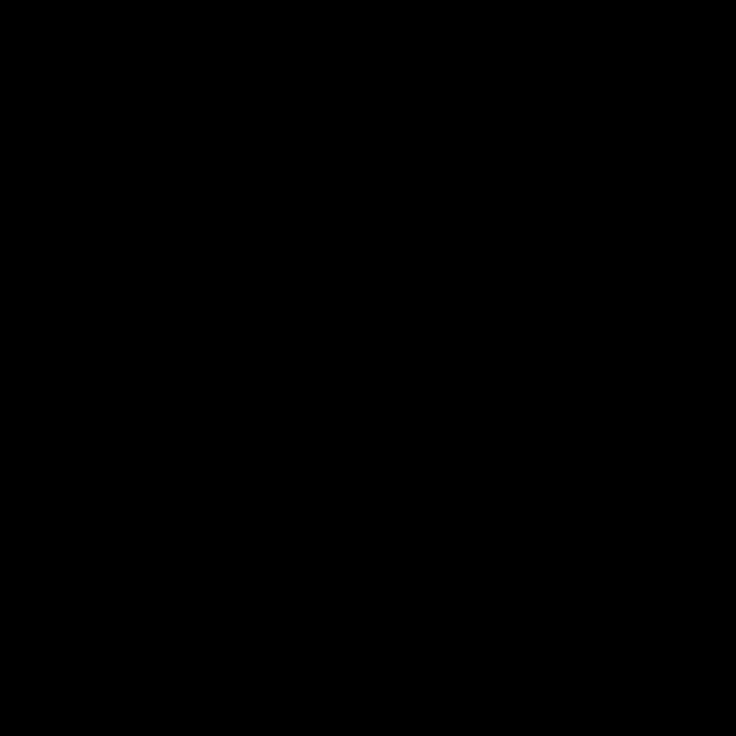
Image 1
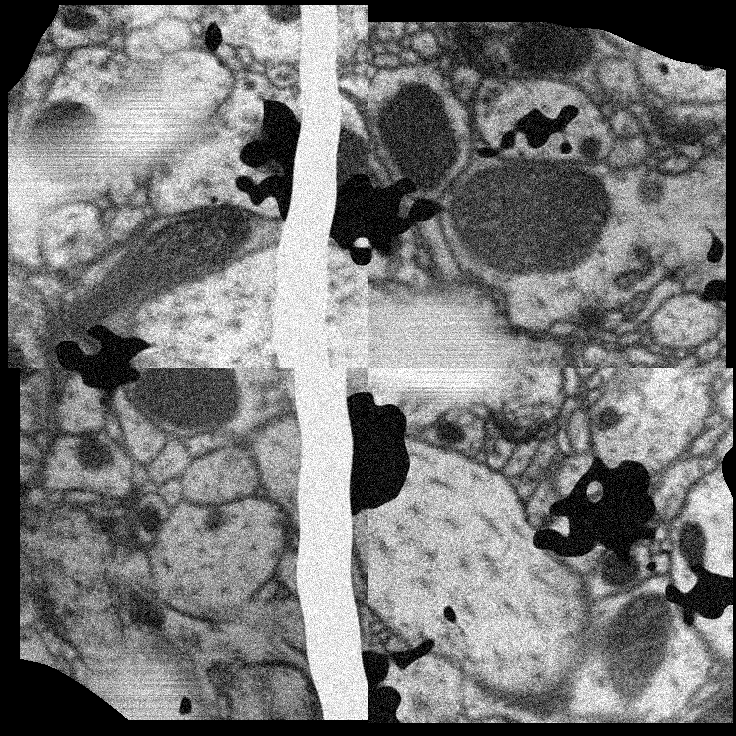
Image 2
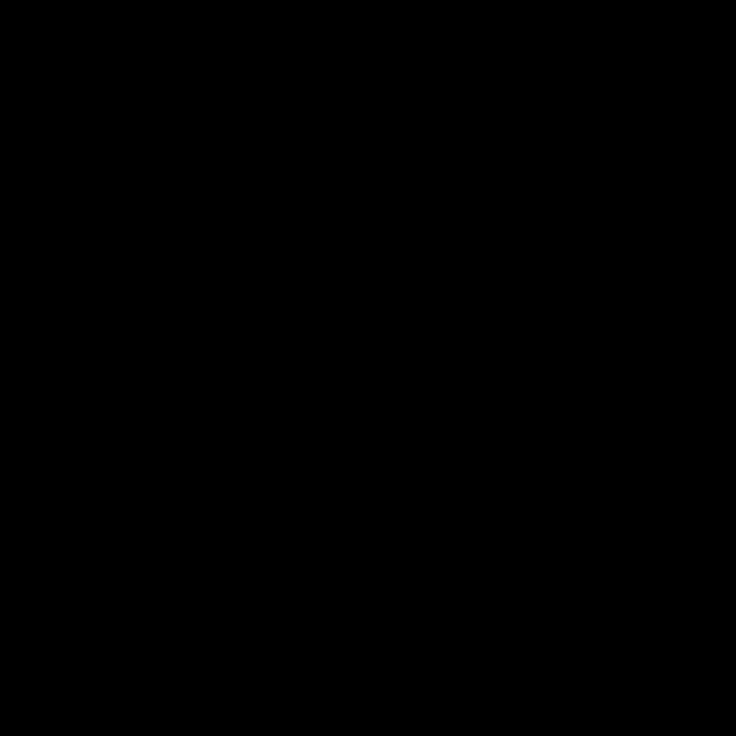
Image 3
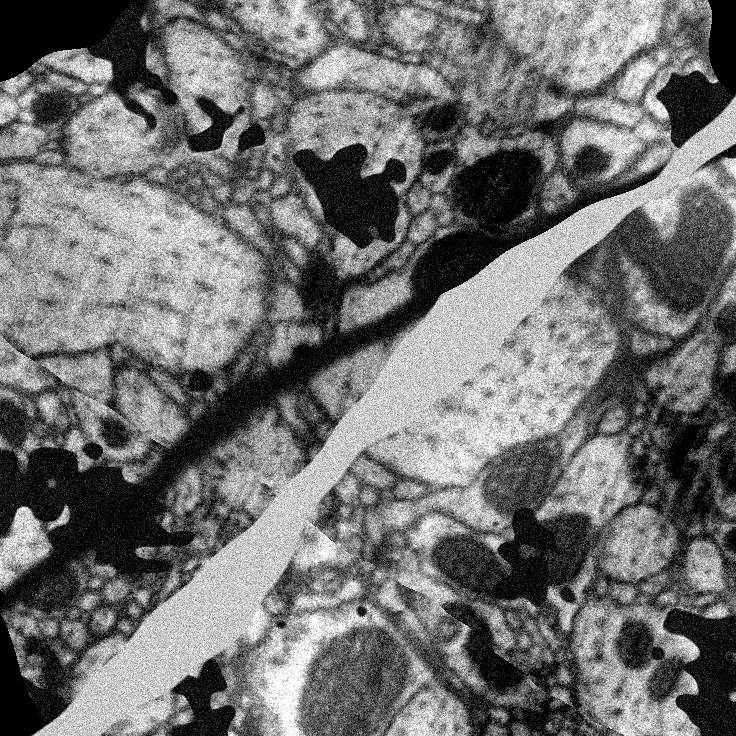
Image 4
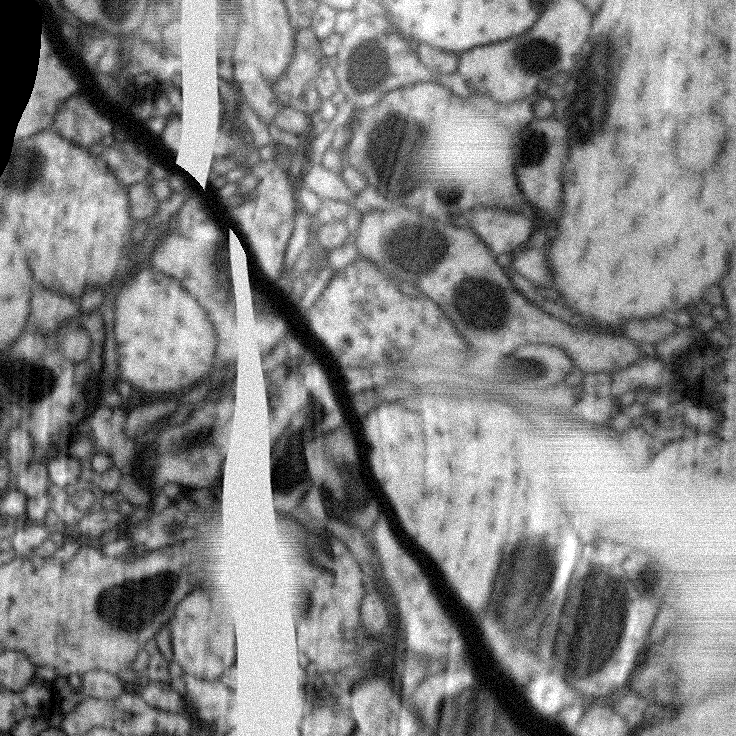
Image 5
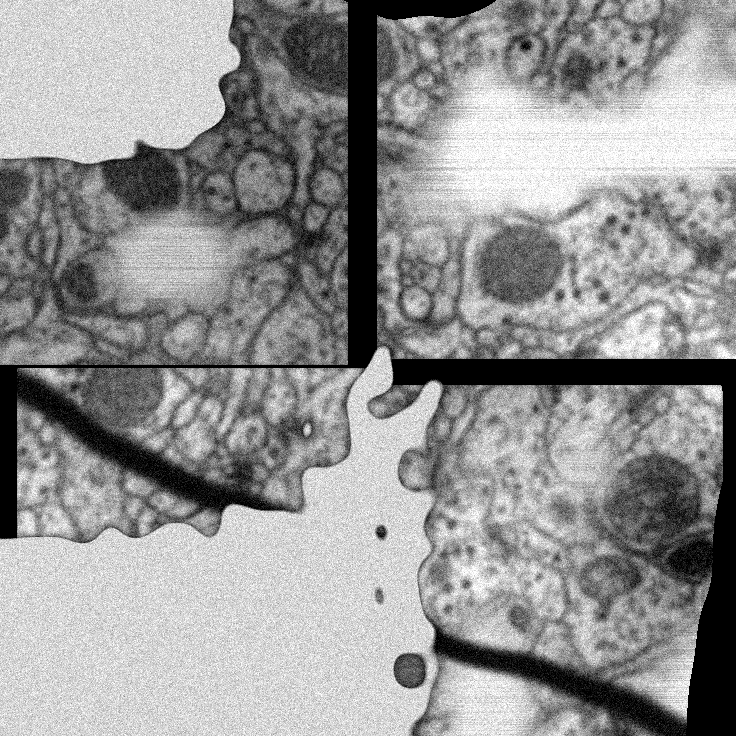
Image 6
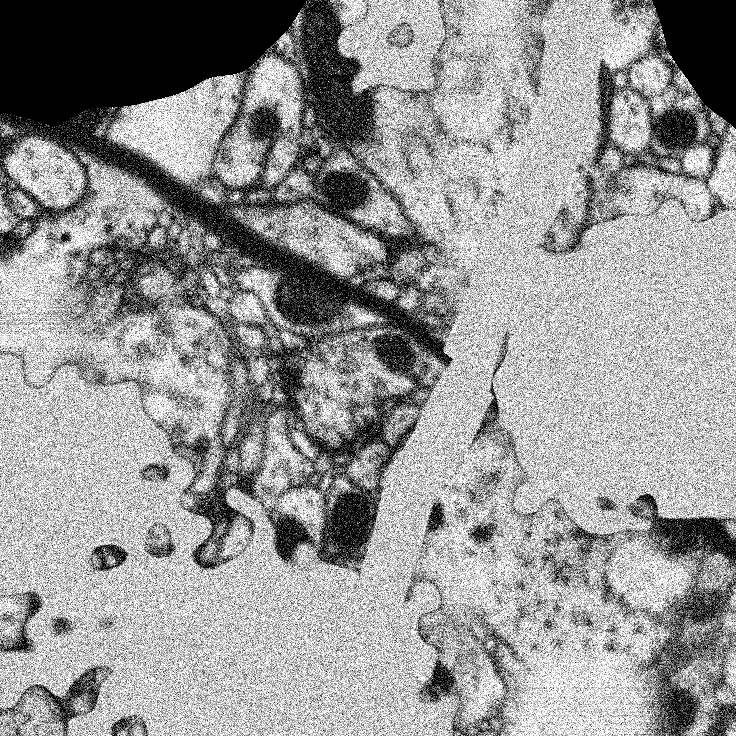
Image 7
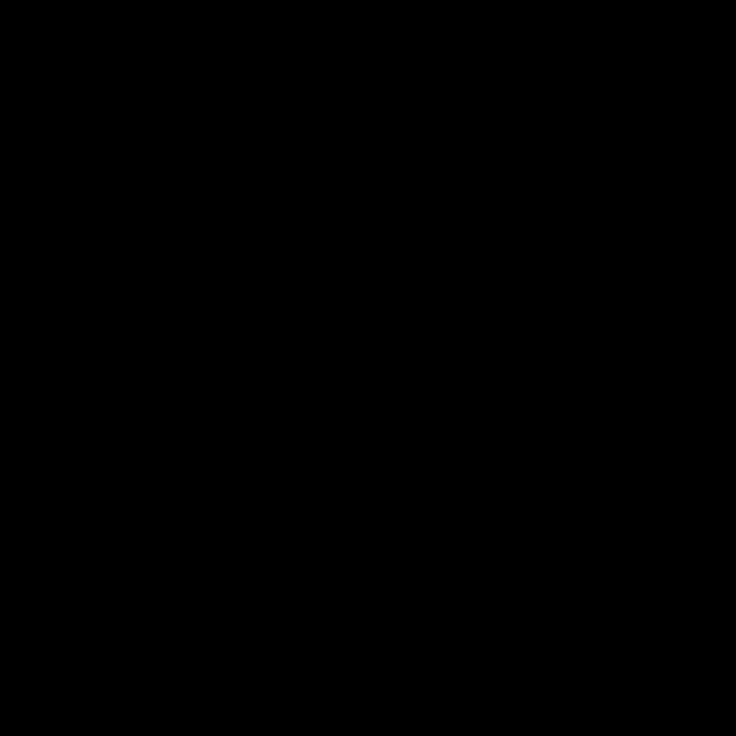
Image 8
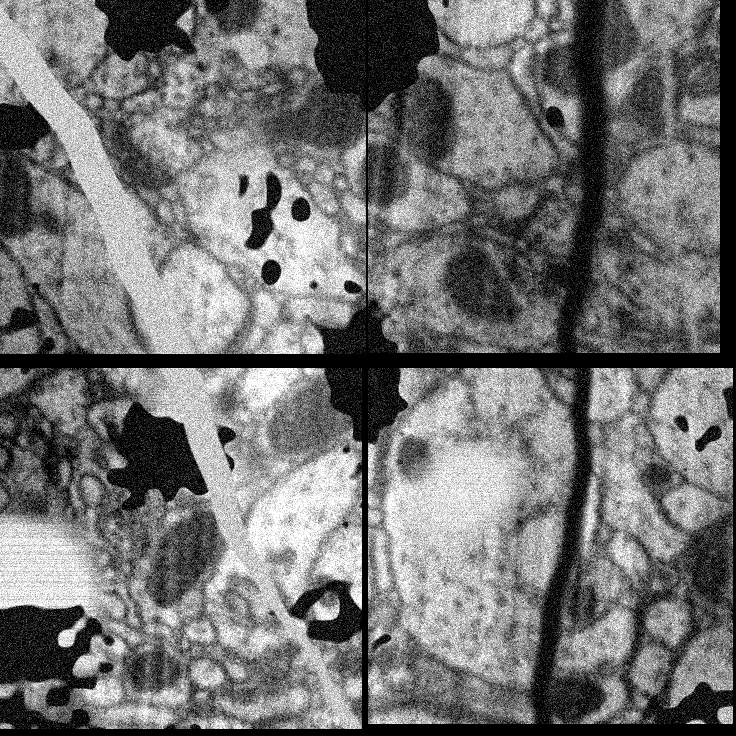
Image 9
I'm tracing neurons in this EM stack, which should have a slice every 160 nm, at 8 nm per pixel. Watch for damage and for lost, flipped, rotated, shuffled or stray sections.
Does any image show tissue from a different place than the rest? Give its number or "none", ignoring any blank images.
6

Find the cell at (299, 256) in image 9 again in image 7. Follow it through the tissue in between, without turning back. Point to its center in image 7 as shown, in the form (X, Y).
(156, 377)

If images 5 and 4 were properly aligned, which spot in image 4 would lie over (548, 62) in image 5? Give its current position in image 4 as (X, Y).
(25, 436)

